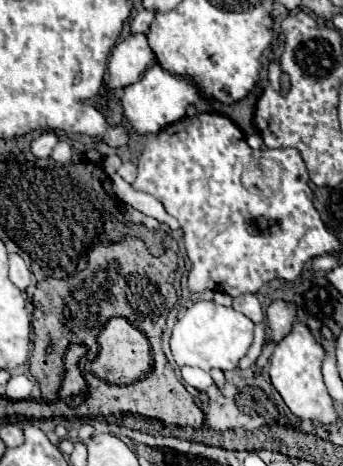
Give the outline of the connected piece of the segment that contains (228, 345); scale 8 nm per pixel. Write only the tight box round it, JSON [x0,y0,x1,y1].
[171,301,253,371]

